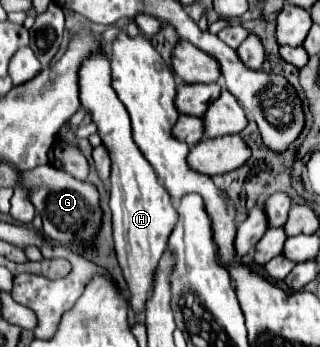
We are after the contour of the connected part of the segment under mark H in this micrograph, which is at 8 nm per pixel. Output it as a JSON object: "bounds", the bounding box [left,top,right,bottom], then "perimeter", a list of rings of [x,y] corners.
{"bounds":[79,55,177,311],"perimeter":[[[93,55],[83,63],[79,71],[79,91],[81,91],[79,95],[81,105],[93,117],[93,123],[97,123],[97,133],[101,135],[111,155],[109,207],[113,211],[115,251],[131,291],[129,301],[135,311],[141,311],[145,309],[145,301],[151,295],[149,287],[153,285],[153,271],[157,269],[157,263],[165,251],[173,225],[177,225],[177,209],[169,193],[165,193],[165,187],[159,183],[153,167],[141,155],[139,147],[131,137],[131,121],[117,93],[113,93],[109,59],[105,55],[97,55],[97,57]]]}

